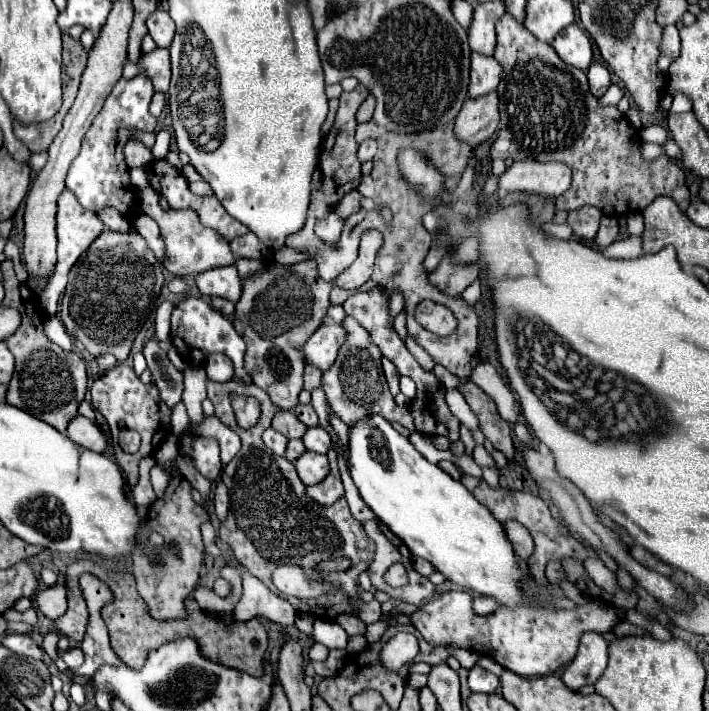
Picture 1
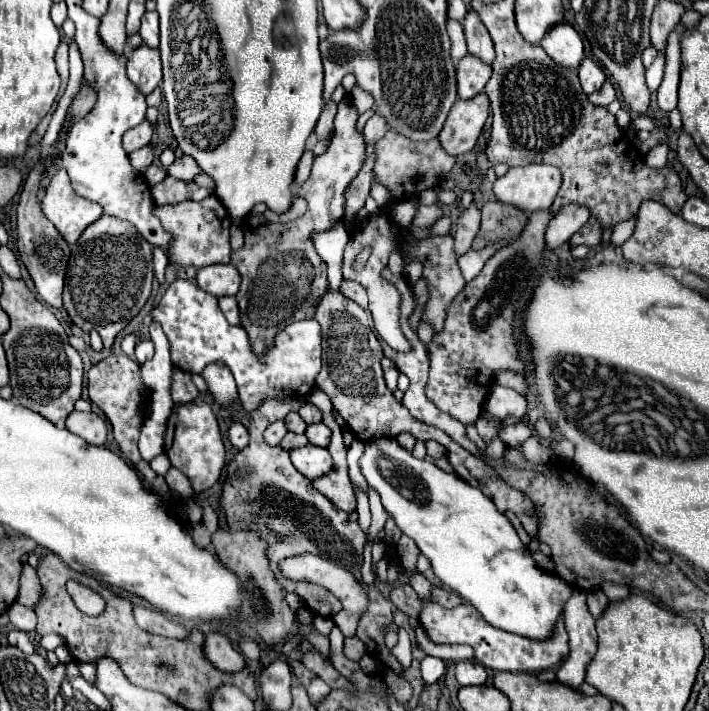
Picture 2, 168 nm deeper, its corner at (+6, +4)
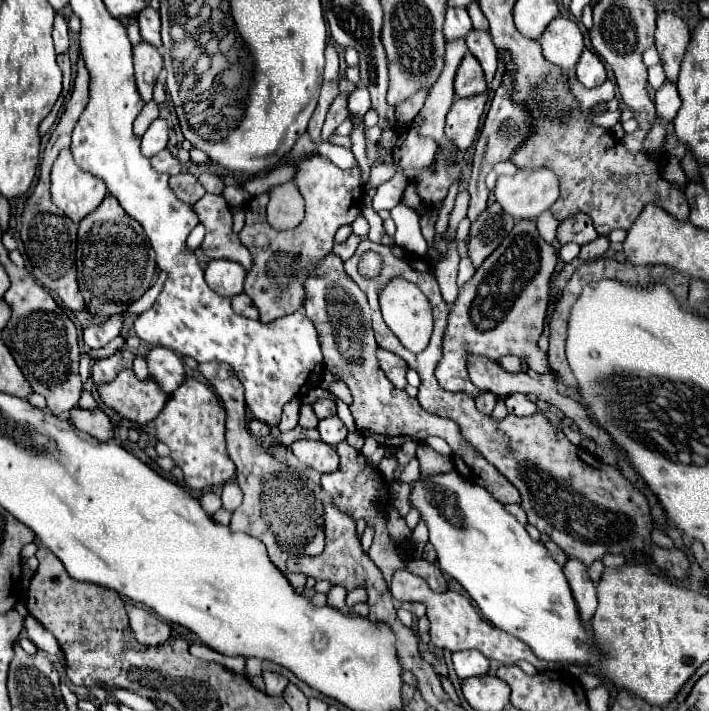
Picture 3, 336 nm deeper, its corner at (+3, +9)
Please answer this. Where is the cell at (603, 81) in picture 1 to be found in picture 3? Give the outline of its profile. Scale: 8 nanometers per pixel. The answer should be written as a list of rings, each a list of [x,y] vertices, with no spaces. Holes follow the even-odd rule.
[[[585,49],[579,57],[579,63],[577,63],[577,79],[583,87],[591,89],[591,87],[597,87],[601,83],[605,83],[605,67],[601,63],[601,59],[591,53],[589,49]]]

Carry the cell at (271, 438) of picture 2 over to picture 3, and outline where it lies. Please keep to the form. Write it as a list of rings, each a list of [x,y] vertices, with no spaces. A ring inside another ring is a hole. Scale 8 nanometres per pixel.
[[[291,399],[285,409],[283,409],[283,417],[281,417],[281,423],[279,423],[279,431],[289,431],[297,425],[297,419],[299,419],[299,407],[301,407],[301,399]]]

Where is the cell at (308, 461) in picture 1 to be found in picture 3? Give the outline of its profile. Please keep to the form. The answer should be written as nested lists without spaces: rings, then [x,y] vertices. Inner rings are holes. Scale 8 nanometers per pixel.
[[[299,439],[291,445],[295,457],[309,465],[311,469],[319,473],[333,473],[339,467],[339,455],[335,447],[323,443],[323,441],[309,441],[309,439]]]

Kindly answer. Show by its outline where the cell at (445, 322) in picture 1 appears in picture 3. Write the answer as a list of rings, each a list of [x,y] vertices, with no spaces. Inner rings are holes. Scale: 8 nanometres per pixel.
[[[517,221],[501,247],[497,247],[475,271],[471,281],[459,289],[459,297],[451,307],[443,341],[443,359],[437,367],[437,381],[443,389],[465,391],[471,397],[485,392],[470,380],[465,365],[467,351],[491,359],[501,359],[503,355],[513,353],[517,357],[527,357],[529,369],[537,373],[549,371],[547,355],[537,347],[537,341],[543,333],[549,303],[549,279],[555,271],[555,261],[557,253],[539,237],[535,221]]]

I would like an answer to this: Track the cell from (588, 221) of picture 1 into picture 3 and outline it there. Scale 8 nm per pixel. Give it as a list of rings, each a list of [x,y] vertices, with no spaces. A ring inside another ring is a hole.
[[[545,211],[545,213],[541,213],[537,219],[535,219],[535,223],[537,223],[537,231],[539,231],[539,235],[547,241],[547,243],[551,243],[553,239],[555,239],[555,233],[557,233],[557,219],[551,215],[551,211]]]

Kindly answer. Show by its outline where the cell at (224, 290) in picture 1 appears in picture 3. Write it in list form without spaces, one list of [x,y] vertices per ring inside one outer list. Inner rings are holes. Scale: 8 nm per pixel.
[[[217,259],[211,261],[205,269],[205,281],[207,285],[225,297],[235,297],[243,293],[243,281],[245,281],[245,269],[229,259]]]

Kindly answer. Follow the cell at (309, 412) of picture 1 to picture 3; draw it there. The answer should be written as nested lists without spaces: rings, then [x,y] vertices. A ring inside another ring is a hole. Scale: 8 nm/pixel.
[[[319,399],[317,403],[313,403],[313,409],[317,411],[319,419],[325,419],[325,417],[331,417],[337,413],[337,405],[333,399]]]

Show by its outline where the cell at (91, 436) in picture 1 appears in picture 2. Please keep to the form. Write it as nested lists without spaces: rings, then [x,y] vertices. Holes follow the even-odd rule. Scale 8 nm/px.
[[[72,412],[66,422],[66,430],[80,436],[88,444],[102,446],[106,442],[106,422],[96,412]]]

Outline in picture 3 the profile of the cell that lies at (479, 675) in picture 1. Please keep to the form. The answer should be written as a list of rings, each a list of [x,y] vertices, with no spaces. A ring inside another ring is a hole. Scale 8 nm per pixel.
[[[477,649],[453,653],[453,665],[455,665],[459,679],[485,675],[489,671],[489,659],[483,653],[479,653]]]

